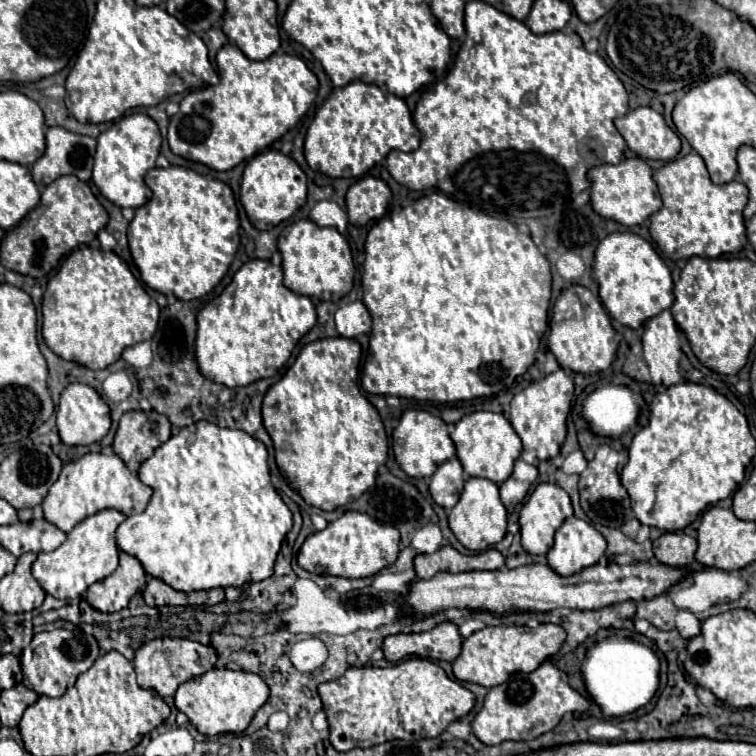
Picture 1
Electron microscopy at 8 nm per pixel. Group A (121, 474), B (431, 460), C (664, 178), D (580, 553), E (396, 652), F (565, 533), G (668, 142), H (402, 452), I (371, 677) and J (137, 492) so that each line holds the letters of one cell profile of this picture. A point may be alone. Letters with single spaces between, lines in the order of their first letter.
A J
B H
C
D F
E
G
I

